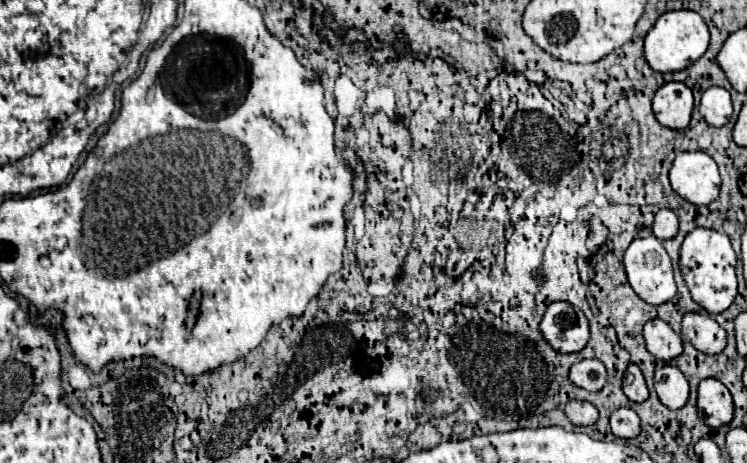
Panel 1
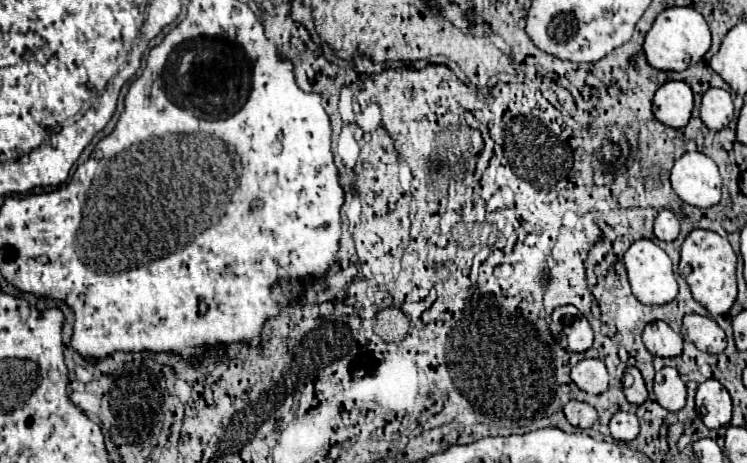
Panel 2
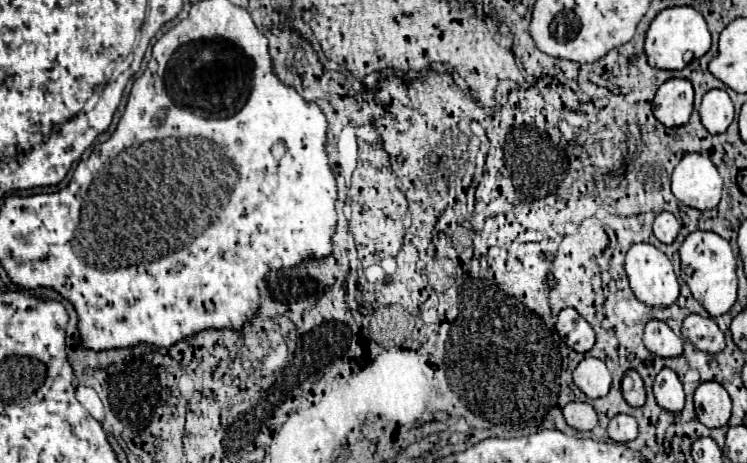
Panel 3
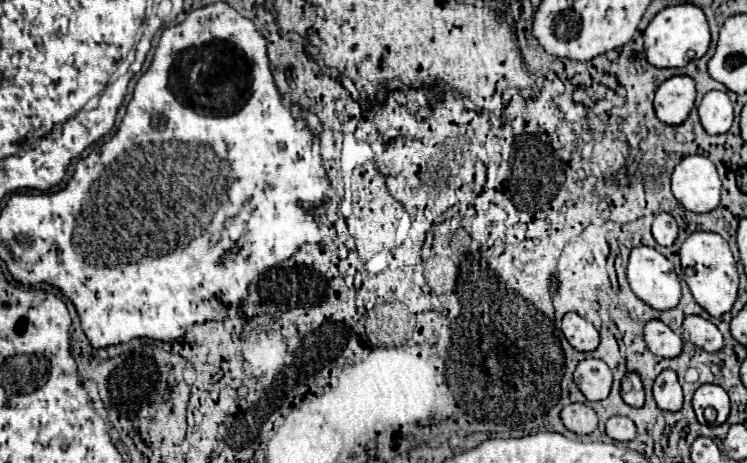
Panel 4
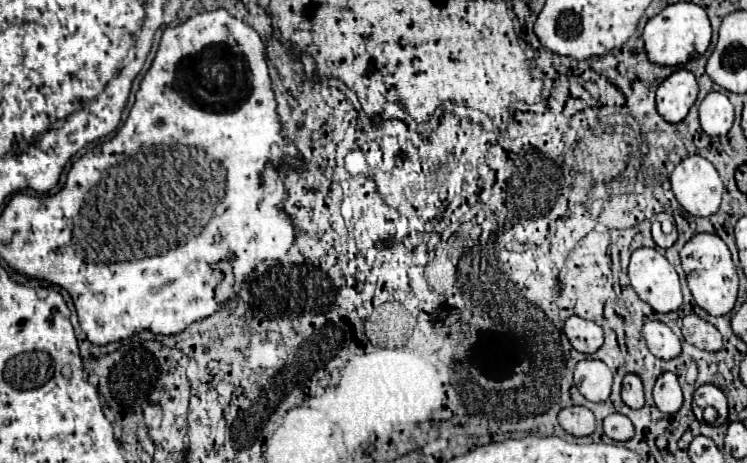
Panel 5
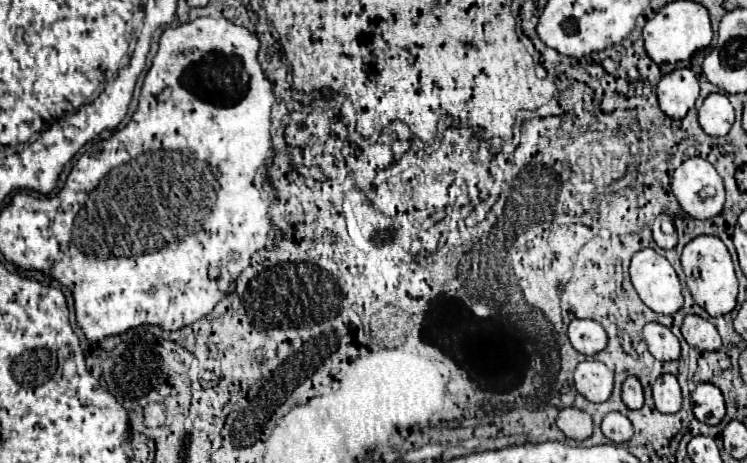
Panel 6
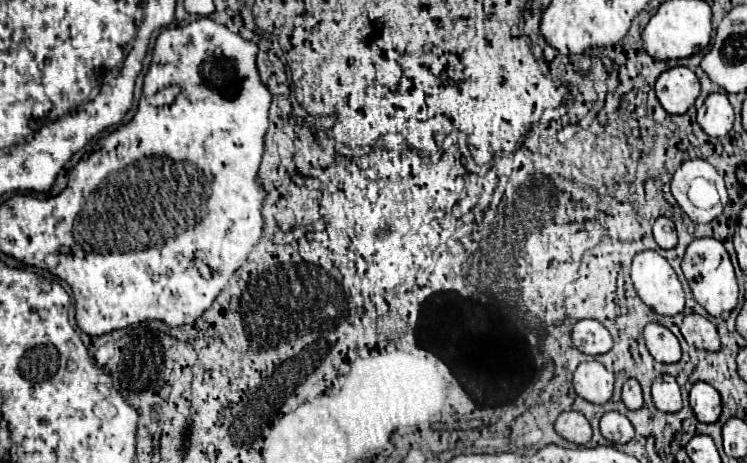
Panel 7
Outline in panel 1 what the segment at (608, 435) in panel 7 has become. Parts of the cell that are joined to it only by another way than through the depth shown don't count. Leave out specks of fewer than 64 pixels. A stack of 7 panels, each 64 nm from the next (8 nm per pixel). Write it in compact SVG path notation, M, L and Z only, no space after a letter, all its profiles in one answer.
M620 408L610 416L610 428L616 438L636 438L640 434L638 414L630 408Z

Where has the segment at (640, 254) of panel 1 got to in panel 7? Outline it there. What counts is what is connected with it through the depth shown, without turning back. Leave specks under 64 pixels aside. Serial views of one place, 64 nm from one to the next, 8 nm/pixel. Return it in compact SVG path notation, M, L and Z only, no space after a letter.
M644 250L632 260L632 282L646 306L662 316L676 316L684 310L684 290L664 256Z

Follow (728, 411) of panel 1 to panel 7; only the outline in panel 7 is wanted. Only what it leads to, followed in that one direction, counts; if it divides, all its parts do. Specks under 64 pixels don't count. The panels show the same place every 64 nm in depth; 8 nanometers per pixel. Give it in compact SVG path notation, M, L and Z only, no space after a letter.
M696 382L690 390L690 406L700 422L716 422L720 416L720 394L706 382Z

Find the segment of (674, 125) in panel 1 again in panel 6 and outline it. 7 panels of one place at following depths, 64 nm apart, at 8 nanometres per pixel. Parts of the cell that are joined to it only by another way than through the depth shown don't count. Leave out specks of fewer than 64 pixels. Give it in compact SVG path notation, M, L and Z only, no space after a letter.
M676 68L668 76L660 78L656 86L656 94L658 94L660 110L666 116L684 118L700 94L698 78L688 68Z

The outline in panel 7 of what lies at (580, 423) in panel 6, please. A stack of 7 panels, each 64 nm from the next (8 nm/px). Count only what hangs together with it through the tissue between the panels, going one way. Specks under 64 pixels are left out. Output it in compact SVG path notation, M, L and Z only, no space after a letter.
M562 412L554 424L556 432L572 444L586 444L592 438L590 422L580 412Z

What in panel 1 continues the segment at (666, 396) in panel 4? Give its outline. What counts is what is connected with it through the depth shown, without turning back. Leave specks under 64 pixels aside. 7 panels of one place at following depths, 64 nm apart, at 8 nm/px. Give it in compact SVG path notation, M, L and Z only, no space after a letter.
M664 364L658 368L654 376L654 388L660 402L670 410L682 408L688 400L688 380L676 366Z

